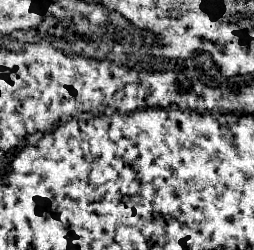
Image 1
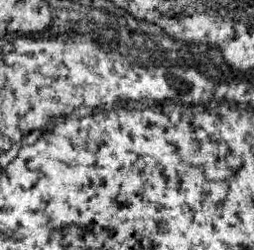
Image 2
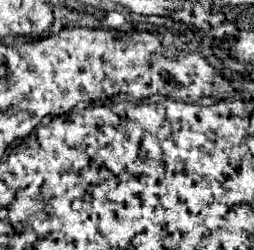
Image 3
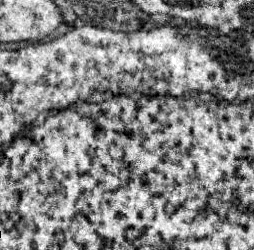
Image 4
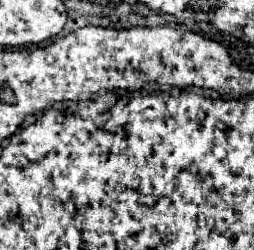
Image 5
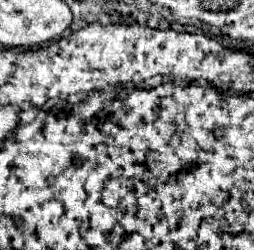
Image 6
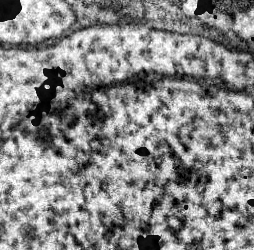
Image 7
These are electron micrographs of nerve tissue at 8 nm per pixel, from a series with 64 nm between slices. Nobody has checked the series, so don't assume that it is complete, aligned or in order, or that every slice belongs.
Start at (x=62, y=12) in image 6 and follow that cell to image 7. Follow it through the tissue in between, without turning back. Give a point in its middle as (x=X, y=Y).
(x=24, y=16)

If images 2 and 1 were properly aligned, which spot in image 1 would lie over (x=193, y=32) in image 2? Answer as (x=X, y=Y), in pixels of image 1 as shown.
(x=192, y=30)

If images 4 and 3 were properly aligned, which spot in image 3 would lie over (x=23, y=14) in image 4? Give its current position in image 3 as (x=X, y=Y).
(x=22, y=14)

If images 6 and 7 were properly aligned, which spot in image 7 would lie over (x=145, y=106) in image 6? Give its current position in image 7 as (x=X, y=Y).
(x=145, y=106)

